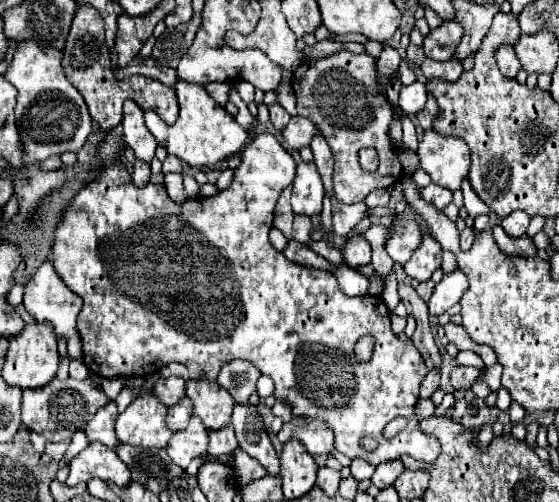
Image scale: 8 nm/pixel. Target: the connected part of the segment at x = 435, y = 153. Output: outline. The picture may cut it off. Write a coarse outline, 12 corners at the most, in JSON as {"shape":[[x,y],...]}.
{"shape":[[424,131],[420,169],[432,183],[460,189],[470,151],[458,137]]}

